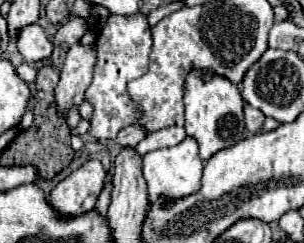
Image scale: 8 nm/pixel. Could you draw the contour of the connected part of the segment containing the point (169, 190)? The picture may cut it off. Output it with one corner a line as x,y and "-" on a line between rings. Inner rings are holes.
187,136
181,144
173,148
153,150
143,156
143,176
149,186
151,202
155,202
159,196
183,198
183,196
195,194
201,188
201,174
203,174
203,162
199,158
199,146
197,146
197,140
191,136

